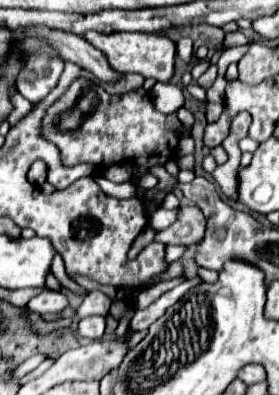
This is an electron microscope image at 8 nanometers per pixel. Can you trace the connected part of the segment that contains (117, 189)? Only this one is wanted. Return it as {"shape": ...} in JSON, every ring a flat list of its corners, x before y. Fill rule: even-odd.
{"shape":[[94,175,93,178,100,184,100,188,102,188,108,196,114,196,114,198,120,200,136,196,136,187,131,182,116,184,116,182,110,182,110,180,106,180,104,176,99,175]]}

